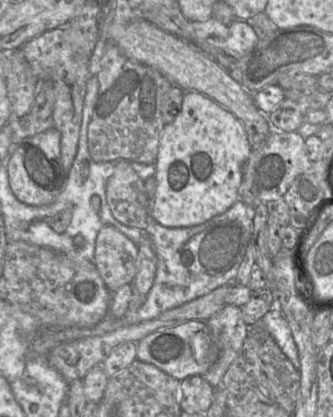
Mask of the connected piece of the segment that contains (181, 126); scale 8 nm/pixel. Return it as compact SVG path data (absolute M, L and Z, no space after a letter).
M185 91L182 108L175 120L165 124L156 160L156 192L151 215L159 224L169 227L191 227L225 213L238 199L243 180L243 165L251 153L243 124L228 110L208 96Z

